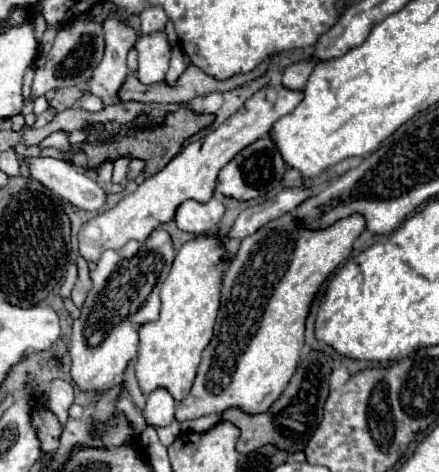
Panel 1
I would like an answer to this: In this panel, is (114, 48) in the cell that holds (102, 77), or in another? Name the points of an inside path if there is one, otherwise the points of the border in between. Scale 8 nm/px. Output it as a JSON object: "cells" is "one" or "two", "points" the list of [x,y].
{"cells":"one","points":[[108,63]]}

